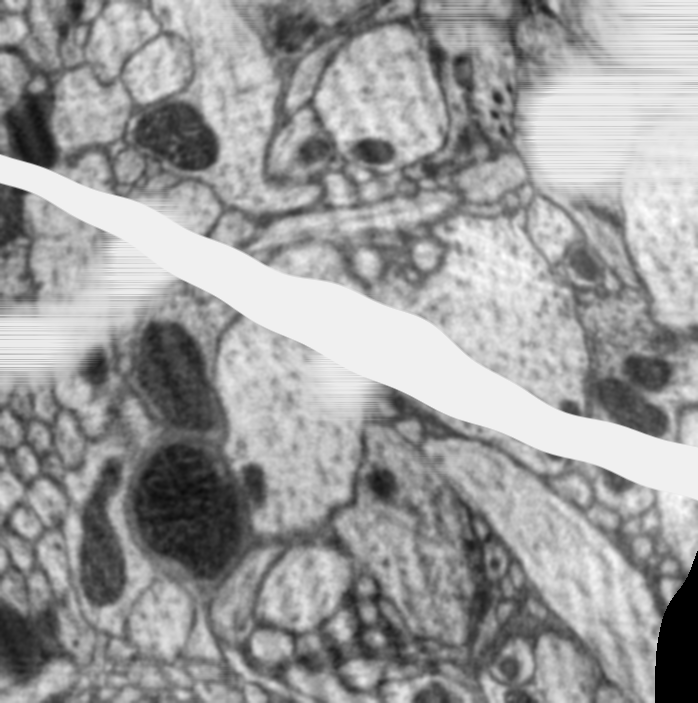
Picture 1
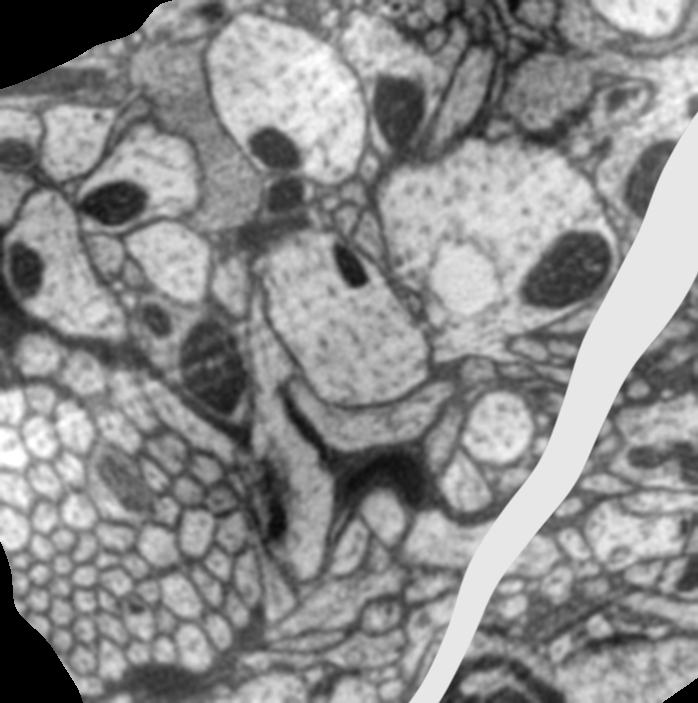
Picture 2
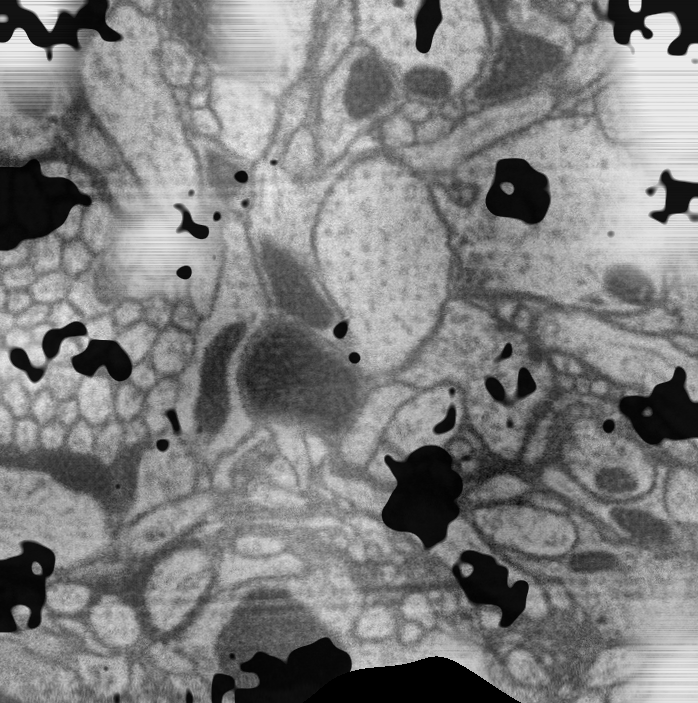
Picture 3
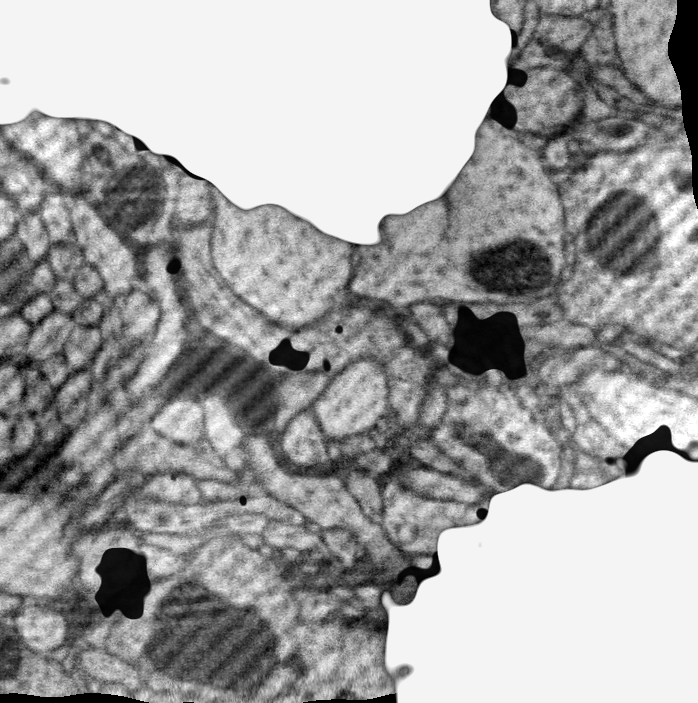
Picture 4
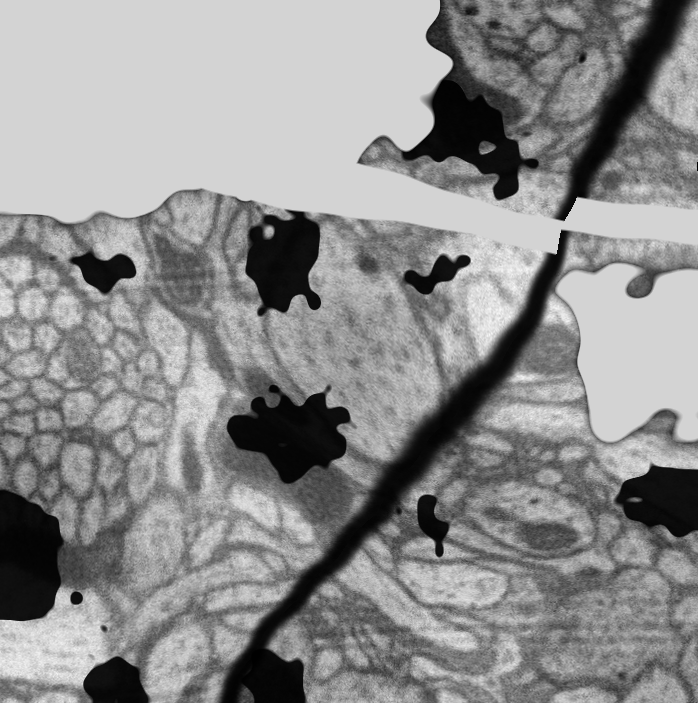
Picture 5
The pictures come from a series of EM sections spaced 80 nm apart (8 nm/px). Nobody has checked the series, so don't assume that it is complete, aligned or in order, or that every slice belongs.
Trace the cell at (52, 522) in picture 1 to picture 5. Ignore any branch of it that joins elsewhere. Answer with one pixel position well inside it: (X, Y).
(150, 421)

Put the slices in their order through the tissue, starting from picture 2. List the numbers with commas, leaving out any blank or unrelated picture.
2, 4, 5, 3, 1

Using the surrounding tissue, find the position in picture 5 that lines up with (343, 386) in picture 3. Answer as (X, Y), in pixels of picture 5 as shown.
(324, 487)

